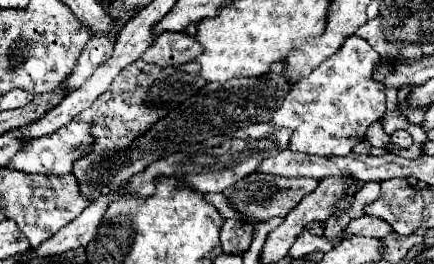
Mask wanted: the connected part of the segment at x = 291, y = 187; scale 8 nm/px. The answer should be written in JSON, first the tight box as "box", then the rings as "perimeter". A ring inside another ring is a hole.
{"box":[222,173,318,225],"perimeter":[[[250,173],[232,187],[224,189],[222,193],[226,195],[228,203],[232,209],[236,209],[242,215],[244,225],[256,225],[260,221],[266,221],[270,217],[286,217],[304,195],[312,193],[314,187],[318,185],[318,179],[282,179],[274,175],[262,175],[262,173]]]}

